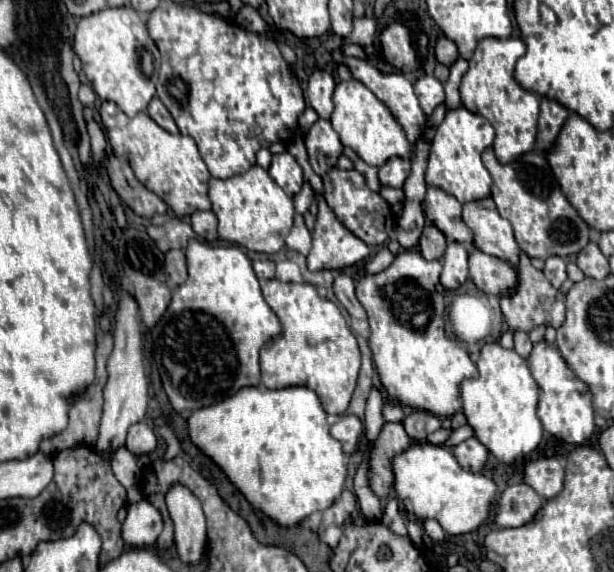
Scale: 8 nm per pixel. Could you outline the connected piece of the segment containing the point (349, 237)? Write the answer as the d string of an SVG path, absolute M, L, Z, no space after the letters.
M319 196L317 202L319 214L313 228L313 248L307 254L309 270L339 270L369 256L369 246L337 220L327 202Z

